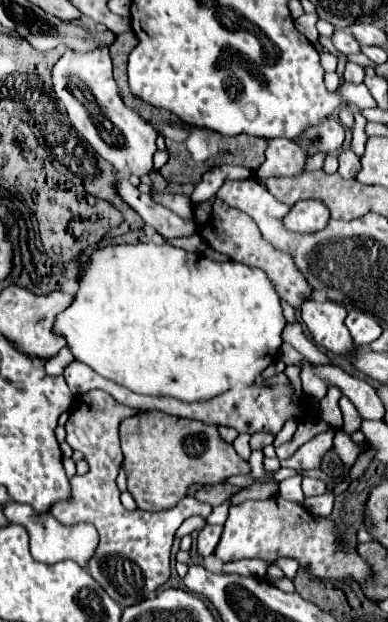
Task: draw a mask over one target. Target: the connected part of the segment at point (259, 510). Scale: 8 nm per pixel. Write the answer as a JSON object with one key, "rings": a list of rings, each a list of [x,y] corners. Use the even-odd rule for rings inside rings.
{"rings":[[[270,497],[264,501],[244,501],[236,507],[230,507],[228,519],[224,523],[222,539],[214,553],[218,559],[238,561],[238,559],[266,559],[274,563],[278,557],[294,557],[300,561],[302,567],[308,567],[314,577],[320,579],[346,579],[352,577],[356,583],[370,577],[370,567],[364,559],[354,551],[344,547],[336,525],[328,517],[312,515],[300,503],[292,503],[278,497]]]}

